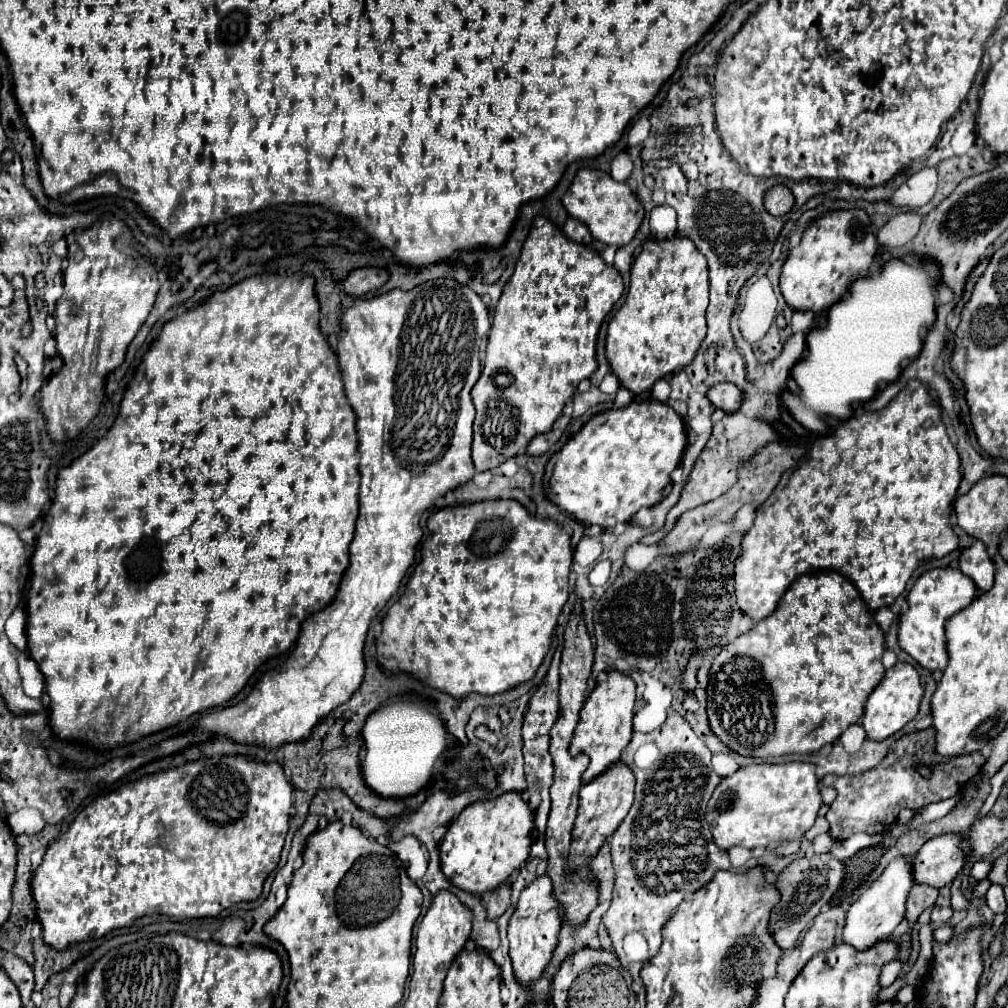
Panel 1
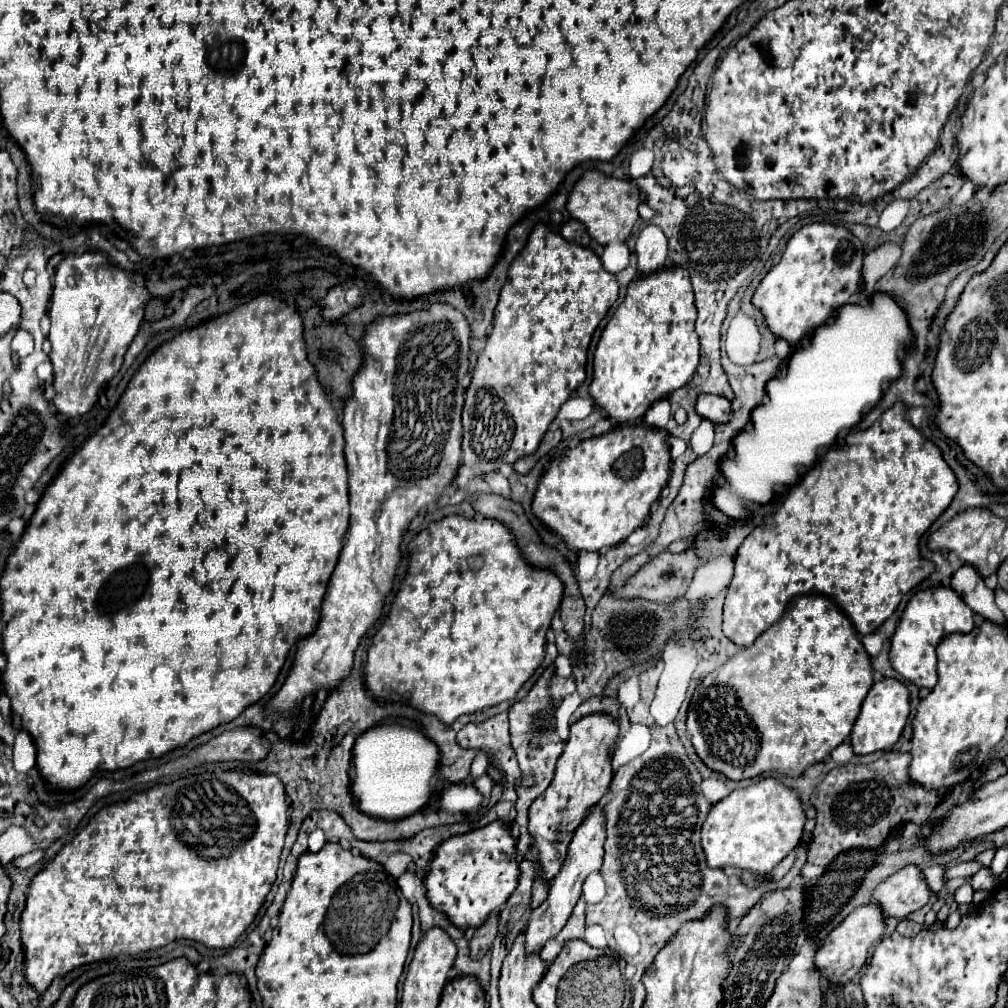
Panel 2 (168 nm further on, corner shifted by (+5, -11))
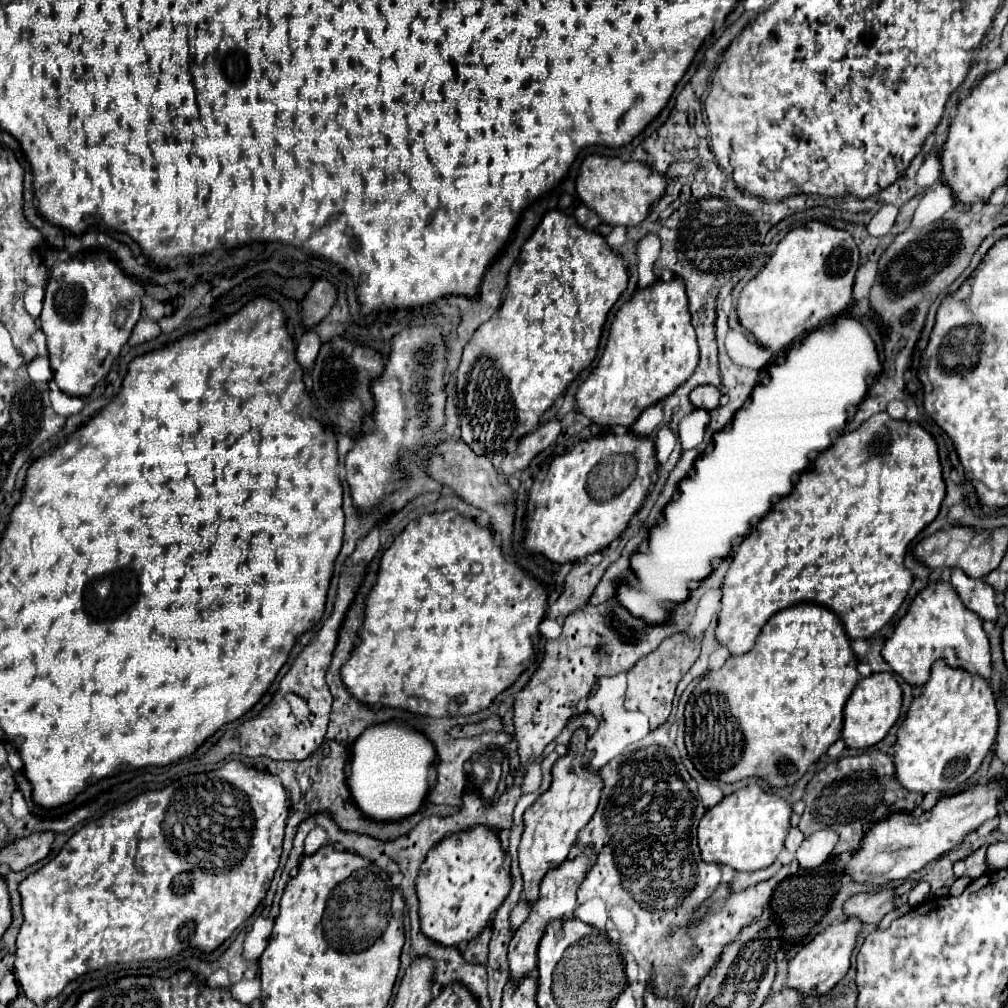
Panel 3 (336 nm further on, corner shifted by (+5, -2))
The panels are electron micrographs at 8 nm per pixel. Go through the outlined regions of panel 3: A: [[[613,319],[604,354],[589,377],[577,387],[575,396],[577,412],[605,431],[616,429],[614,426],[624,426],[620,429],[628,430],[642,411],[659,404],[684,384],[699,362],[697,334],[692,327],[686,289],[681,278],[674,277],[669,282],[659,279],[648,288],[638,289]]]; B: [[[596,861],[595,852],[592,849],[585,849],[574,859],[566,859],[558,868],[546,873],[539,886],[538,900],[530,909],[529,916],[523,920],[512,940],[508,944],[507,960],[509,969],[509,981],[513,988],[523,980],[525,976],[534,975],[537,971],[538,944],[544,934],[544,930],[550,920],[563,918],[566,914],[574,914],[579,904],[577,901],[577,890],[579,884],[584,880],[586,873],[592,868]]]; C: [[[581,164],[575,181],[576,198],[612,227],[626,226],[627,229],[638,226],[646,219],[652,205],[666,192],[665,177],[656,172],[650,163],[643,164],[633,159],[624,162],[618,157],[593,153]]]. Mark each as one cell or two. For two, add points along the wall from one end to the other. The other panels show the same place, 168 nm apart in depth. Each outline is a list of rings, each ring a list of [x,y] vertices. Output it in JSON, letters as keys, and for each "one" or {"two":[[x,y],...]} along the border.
{"A":"one","B":"one","C":"one"}

